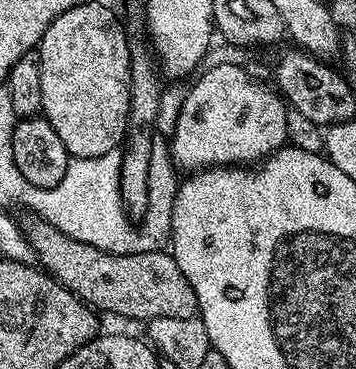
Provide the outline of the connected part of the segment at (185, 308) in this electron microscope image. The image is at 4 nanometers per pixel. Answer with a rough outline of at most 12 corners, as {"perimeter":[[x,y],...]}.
{"perimeter":[[26,213],[37,262],[91,308],[193,319],[169,250],[113,255]]}

